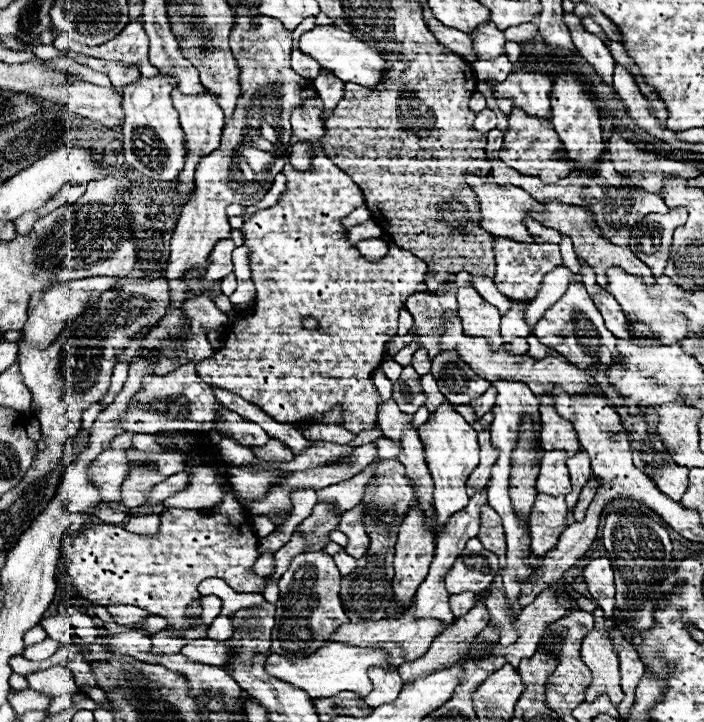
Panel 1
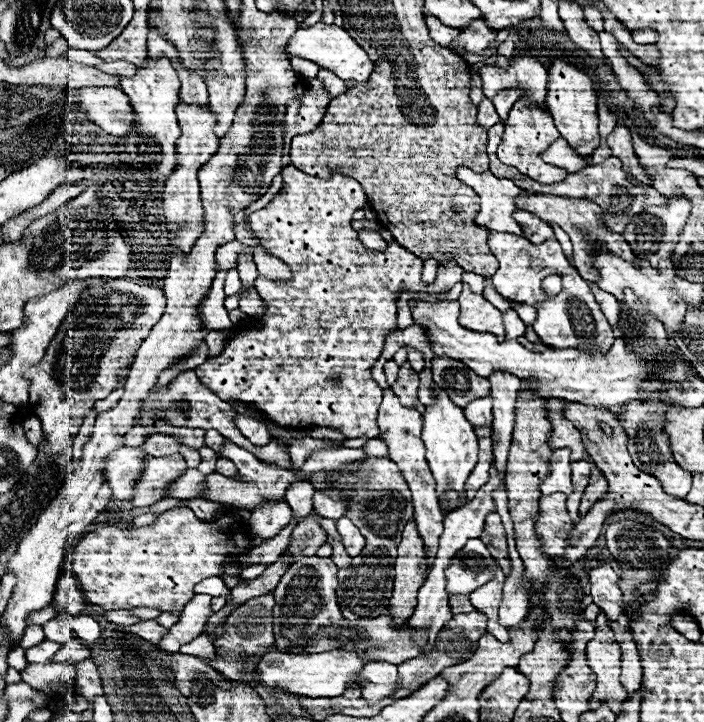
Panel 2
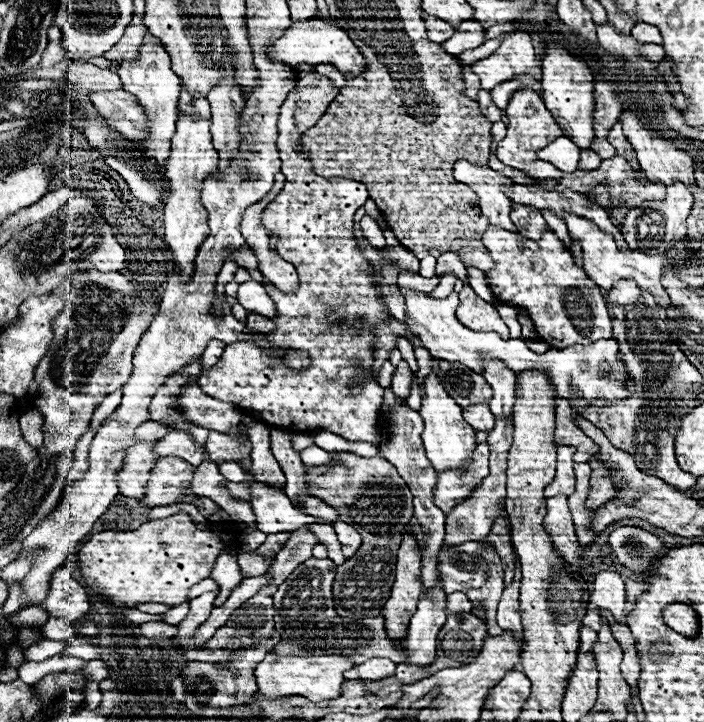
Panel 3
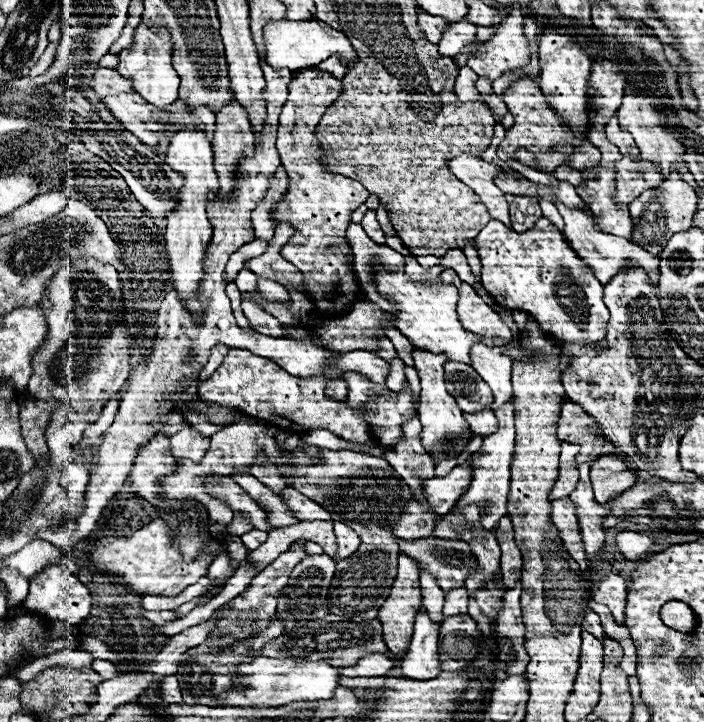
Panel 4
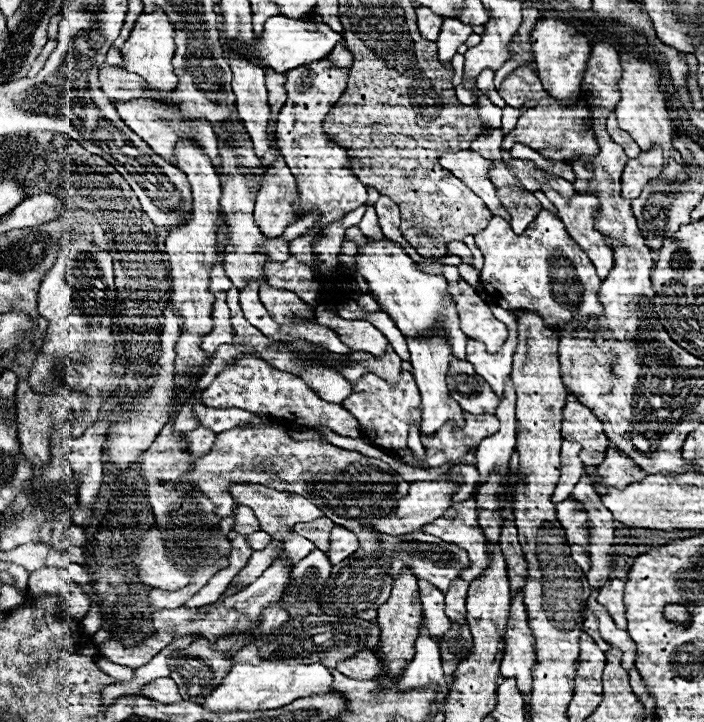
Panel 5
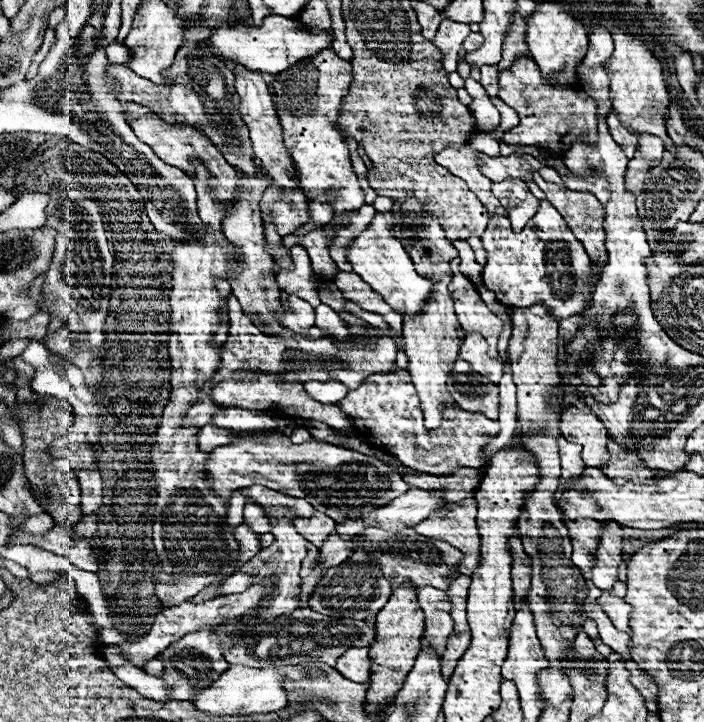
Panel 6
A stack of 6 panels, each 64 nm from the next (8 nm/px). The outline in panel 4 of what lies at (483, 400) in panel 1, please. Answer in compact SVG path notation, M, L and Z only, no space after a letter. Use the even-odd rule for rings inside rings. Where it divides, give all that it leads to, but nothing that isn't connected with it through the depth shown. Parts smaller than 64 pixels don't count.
M480 410L468 414L468 424L470 424L470 436L488 436L498 428L498 420L492 410Z

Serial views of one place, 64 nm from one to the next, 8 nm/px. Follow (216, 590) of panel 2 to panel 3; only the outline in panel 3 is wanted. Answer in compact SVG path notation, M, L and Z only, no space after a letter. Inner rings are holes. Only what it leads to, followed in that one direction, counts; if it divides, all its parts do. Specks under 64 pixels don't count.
M202 580L200 584L196 584L194 588L190 588L190 598L200 596L202 592L216 592L218 586L214 580Z

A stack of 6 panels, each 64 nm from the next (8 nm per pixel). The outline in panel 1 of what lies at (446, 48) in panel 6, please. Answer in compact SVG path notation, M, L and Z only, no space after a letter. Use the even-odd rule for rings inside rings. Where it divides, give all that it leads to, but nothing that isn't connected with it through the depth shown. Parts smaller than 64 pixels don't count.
M492 22L484 24L482 28L478 28L478 32L472 32L470 36L472 36L474 48L482 60L492 60L496 56L506 54L504 32L500 32Z

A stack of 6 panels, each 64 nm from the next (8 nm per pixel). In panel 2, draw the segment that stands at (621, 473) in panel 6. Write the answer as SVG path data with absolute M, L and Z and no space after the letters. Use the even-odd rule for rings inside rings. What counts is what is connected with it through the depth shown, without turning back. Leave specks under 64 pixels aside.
M596 468L592 470L592 476L590 476L590 484L586 486L584 490L584 496L580 500L580 508L578 508L578 514L584 516L588 512L588 508L592 508L594 500L606 496L606 478L602 476L602 472L598 472Z

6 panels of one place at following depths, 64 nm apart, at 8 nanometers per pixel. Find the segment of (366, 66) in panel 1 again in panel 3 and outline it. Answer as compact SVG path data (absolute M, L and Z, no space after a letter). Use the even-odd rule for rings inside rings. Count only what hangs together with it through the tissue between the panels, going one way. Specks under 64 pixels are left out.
M320 18L294 22L288 28L288 32L276 44L270 46L270 56L292 68L296 68L300 62L306 62L306 64L332 64L344 76L360 76L362 72L366 72L366 60L362 52L354 46L354 42L348 38L348 34L342 28L332 26Z

